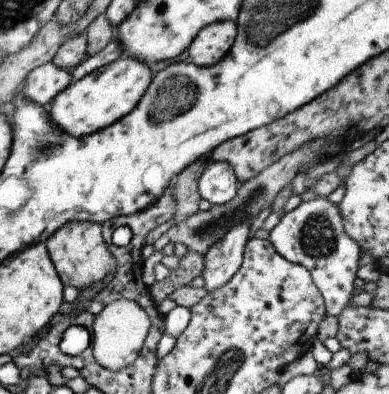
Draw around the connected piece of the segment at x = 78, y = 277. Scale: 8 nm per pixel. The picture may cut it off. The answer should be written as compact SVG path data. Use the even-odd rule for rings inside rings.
M73 224L59 228L46 240L46 246L53 264L61 278L62 286L75 286L79 291L93 286L107 274L115 274L117 260L109 251L107 240L102 234L102 224Z

